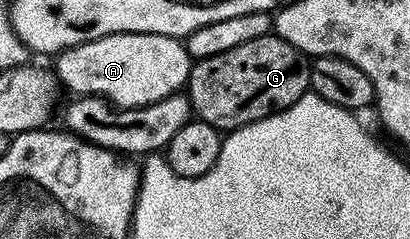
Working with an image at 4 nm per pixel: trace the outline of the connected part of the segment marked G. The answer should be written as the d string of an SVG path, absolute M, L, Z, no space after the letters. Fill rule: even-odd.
M277 35L252 39L252 43L240 43L240 47L232 47L232 51L220 51L220 55L197 58L190 66L188 82L193 116L219 131L233 131L271 117L273 113L292 107L292 103L299 101L311 88L310 68L311 62L307 54L301 53L296 47L292 47L292 43L280 39Z

